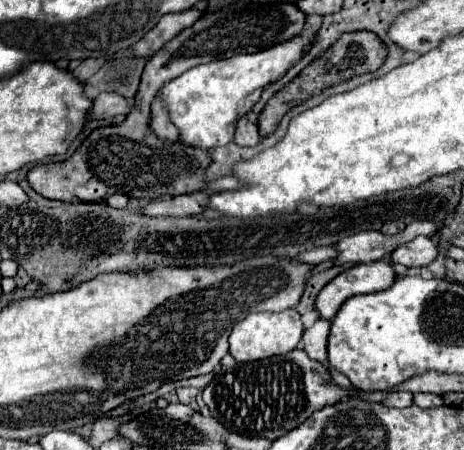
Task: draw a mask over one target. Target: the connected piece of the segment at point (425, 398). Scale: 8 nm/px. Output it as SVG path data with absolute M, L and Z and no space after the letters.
M415 393L415 399L413 399L419 407L441 407L443 405L443 399L439 395L433 395L433 393Z

